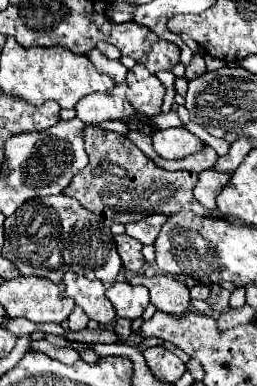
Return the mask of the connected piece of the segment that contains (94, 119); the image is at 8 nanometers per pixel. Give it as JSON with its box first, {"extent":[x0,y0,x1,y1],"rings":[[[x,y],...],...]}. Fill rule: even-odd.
{"extent":[77,85,133,125],"rings":[[[117,85],[113,91],[109,93],[93,93],[83,97],[77,105],[77,117],[83,123],[89,125],[97,125],[103,121],[115,121],[115,119],[123,119],[127,115],[133,115],[133,107],[129,105],[129,101],[125,99],[127,93],[127,85]]]}

